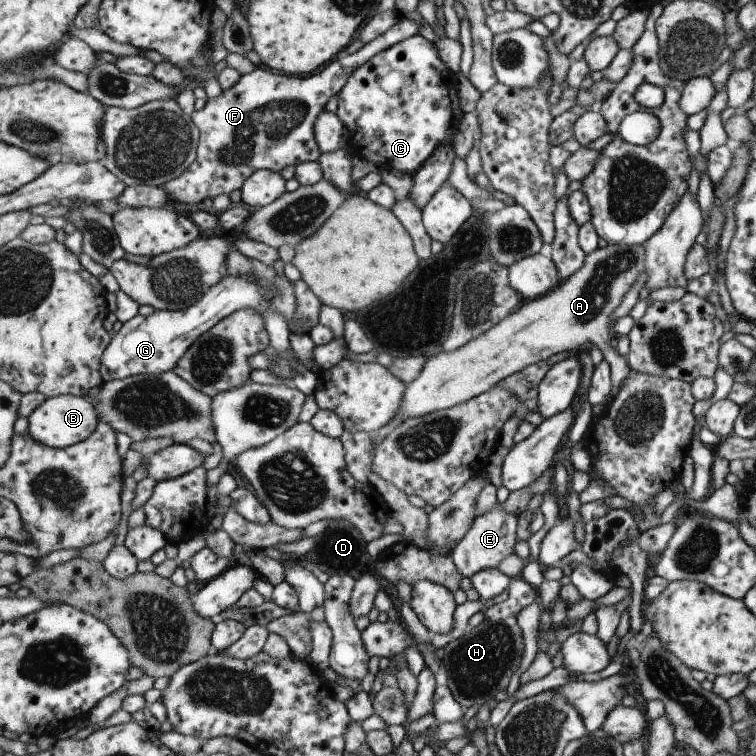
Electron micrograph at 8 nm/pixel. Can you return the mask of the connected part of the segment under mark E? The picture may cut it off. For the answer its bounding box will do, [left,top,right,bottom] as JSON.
[451,509,518,577]

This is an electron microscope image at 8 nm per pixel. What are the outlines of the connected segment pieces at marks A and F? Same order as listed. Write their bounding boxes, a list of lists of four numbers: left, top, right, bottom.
[[399,244,646,421],[162,17,419,213]]

